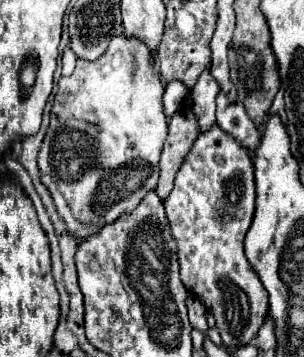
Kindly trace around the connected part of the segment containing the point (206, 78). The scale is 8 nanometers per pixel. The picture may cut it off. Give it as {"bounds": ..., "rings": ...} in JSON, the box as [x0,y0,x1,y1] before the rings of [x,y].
{"bounds":[192,68,220,130],"rings":[[[206,68],[202,72],[202,76],[198,78],[196,86],[192,88],[192,110],[198,116],[200,128],[208,130],[210,126],[216,124],[216,96],[220,92],[220,86],[216,84],[216,80],[210,74],[210,68]]]}

